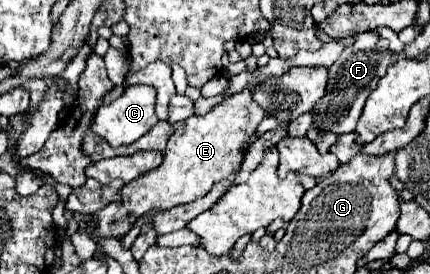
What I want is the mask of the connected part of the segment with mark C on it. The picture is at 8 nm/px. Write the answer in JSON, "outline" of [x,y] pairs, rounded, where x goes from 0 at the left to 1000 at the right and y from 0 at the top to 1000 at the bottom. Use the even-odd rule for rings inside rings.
{"outline":[[[300,314],[300,321],[291,321],[291,336],[272,365],[240,372],[230,387],[216,460],[212,460],[212,482],[221,496],[240,504],[258,540],[277,540],[277,533],[295,533],[295,526],[309,526],[314,511],[323,511],[360,453],[365,453],[360,328],[347,314]]]}

